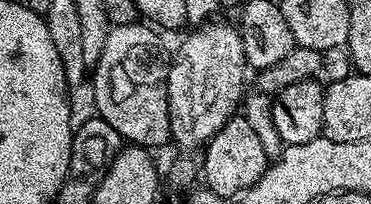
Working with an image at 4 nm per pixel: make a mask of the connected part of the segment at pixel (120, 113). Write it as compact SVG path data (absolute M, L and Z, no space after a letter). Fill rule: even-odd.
M144 21L109 26L102 57L98 57L96 66L90 71L95 114L106 120L120 134L121 140L149 149L168 143L171 135L167 105L169 64L155 33Z

